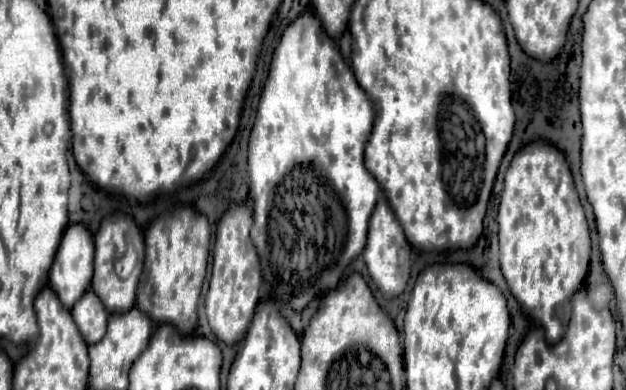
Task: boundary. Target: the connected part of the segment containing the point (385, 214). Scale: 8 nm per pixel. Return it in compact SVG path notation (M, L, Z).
M379 199L375 205L375 211L369 219L369 231L367 231L367 243L363 249L363 259L367 265L367 271L371 275L371 279L375 281L375 285L381 289L381 293L385 297L395 297L399 293L403 293L405 283L409 279L409 243L405 241L405 235L401 233L401 225L393 213L393 209L389 207L387 199Z

